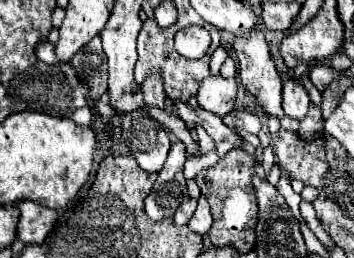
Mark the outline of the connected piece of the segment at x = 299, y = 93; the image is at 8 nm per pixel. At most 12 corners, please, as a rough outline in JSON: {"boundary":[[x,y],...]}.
{"boundary":[[294,80],[282,84],[286,116],[302,120],[310,108],[306,88]]}

